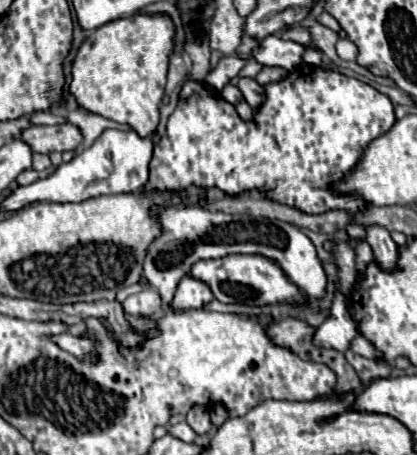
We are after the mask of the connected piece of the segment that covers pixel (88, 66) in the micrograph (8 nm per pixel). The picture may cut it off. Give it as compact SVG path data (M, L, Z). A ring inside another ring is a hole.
M136 13L90 31L72 63L70 91L78 105L116 123L128 123L142 137L152 135L160 119L158 105L164 95L174 33L174 23L166 13Z

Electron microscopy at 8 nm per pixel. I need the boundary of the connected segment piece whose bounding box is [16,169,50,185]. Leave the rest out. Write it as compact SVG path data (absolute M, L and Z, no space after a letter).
M32 169L32 171L22 171L22 173L18 175L16 183L18 183L18 185L26 185L26 183L34 183L36 179L42 179L44 177L47 177L49 173L50 173L49 171L43 171L43 172L34 171L34 169Z

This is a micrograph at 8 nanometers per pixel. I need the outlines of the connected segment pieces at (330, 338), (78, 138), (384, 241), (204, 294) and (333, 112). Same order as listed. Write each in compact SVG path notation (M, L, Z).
M336 291L330 307L330 317L314 331L314 343L318 343L318 347L346 351L356 335L358 329L346 309L344 295L342 291Z
M72 123L66 125L32 125L18 135L24 143L30 143L34 153L50 153L50 151L74 151L82 143L82 133Z
M368 227L366 229L366 241L372 245L374 249L374 261L386 269L386 271L394 271L396 269L396 261L398 261L398 245L392 241L390 231L386 231L384 227Z
M192 275L182 277L174 295L174 309L202 309L214 299L210 287Z
M306 63L290 71L288 77L268 83L264 87L266 101L254 111L252 121L238 117L234 105L224 101L216 91L208 91L196 81L186 81L180 91L180 101L168 119L166 135L154 145L150 161L150 189L220 189L226 195L240 195L248 191L266 191L266 199L294 207L308 215L318 215L332 209L350 211L356 215L364 211L368 203L362 203L358 195L334 195L330 183L344 179L362 159L368 143L378 135L384 135L396 121L392 101L376 91L372 85L362 83L354 77L346 77L338 71L326 71L310 67Z

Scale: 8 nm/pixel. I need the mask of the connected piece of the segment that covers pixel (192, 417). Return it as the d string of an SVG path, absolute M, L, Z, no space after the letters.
M196 405L196 407L192 407L192 409L188 411L186 423L196 431L196 435L204 435L204 433L208 433L210 427L212 427L206 407L200 407L200 405Z

